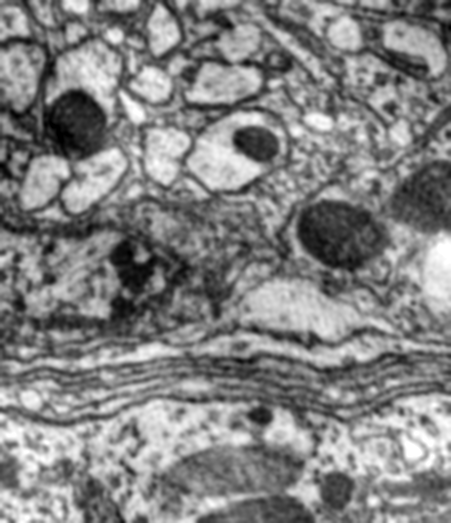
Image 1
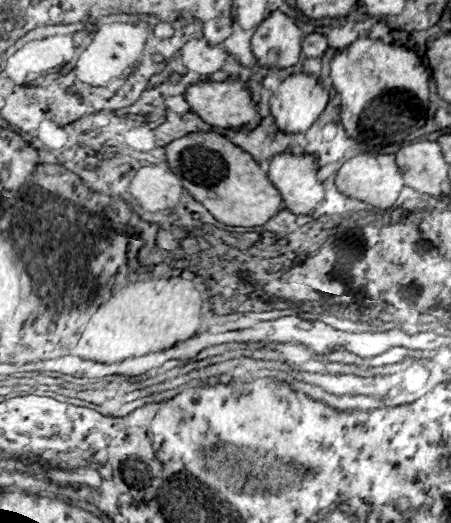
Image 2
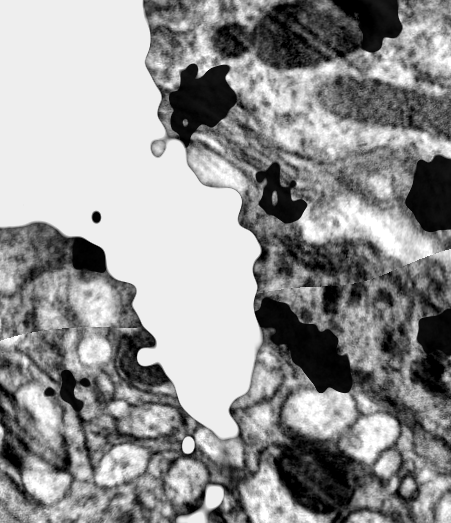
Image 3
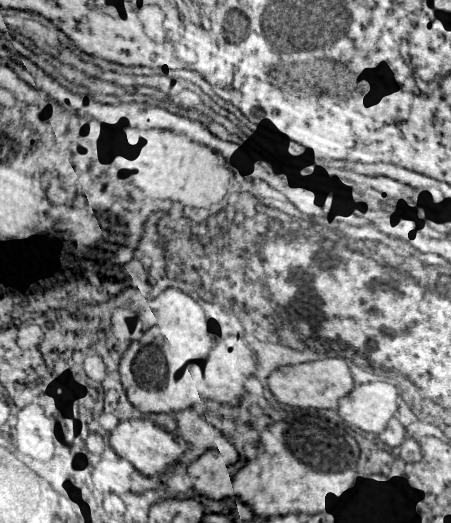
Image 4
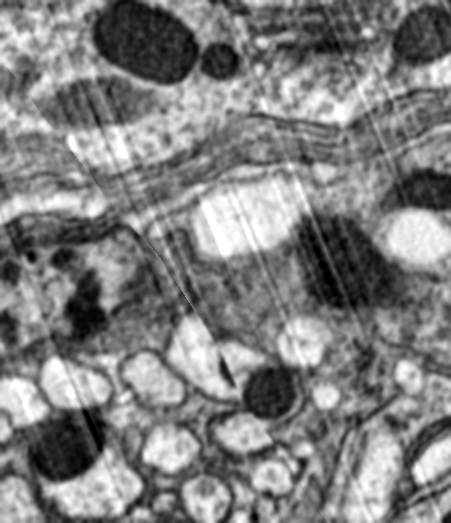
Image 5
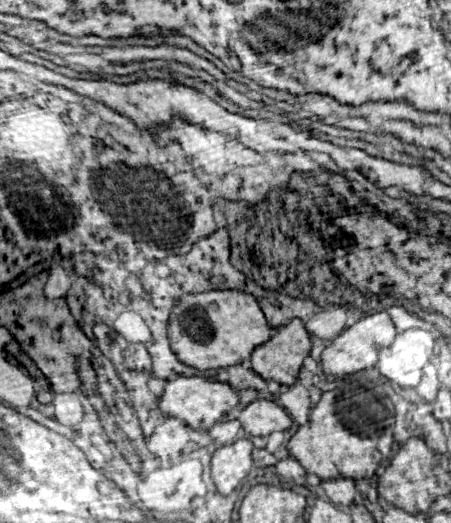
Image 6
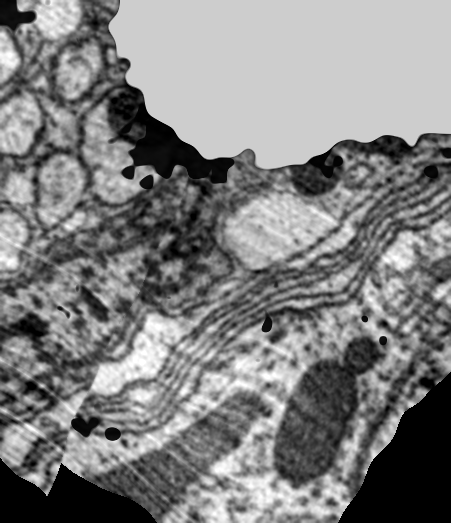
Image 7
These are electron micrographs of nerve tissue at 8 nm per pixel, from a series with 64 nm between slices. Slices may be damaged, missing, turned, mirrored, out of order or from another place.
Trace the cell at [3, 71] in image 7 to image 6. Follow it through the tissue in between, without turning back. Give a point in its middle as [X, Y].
[232, 465]

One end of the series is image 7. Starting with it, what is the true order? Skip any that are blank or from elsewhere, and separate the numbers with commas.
7, 3, 5, 2, 4, 1, 6

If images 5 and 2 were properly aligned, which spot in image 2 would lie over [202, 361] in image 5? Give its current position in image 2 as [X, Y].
[245, 189]

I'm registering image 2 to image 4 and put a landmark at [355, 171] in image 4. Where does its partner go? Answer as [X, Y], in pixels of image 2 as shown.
[310, 376]

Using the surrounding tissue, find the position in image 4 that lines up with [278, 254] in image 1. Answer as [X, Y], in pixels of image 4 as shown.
[166, 221]

